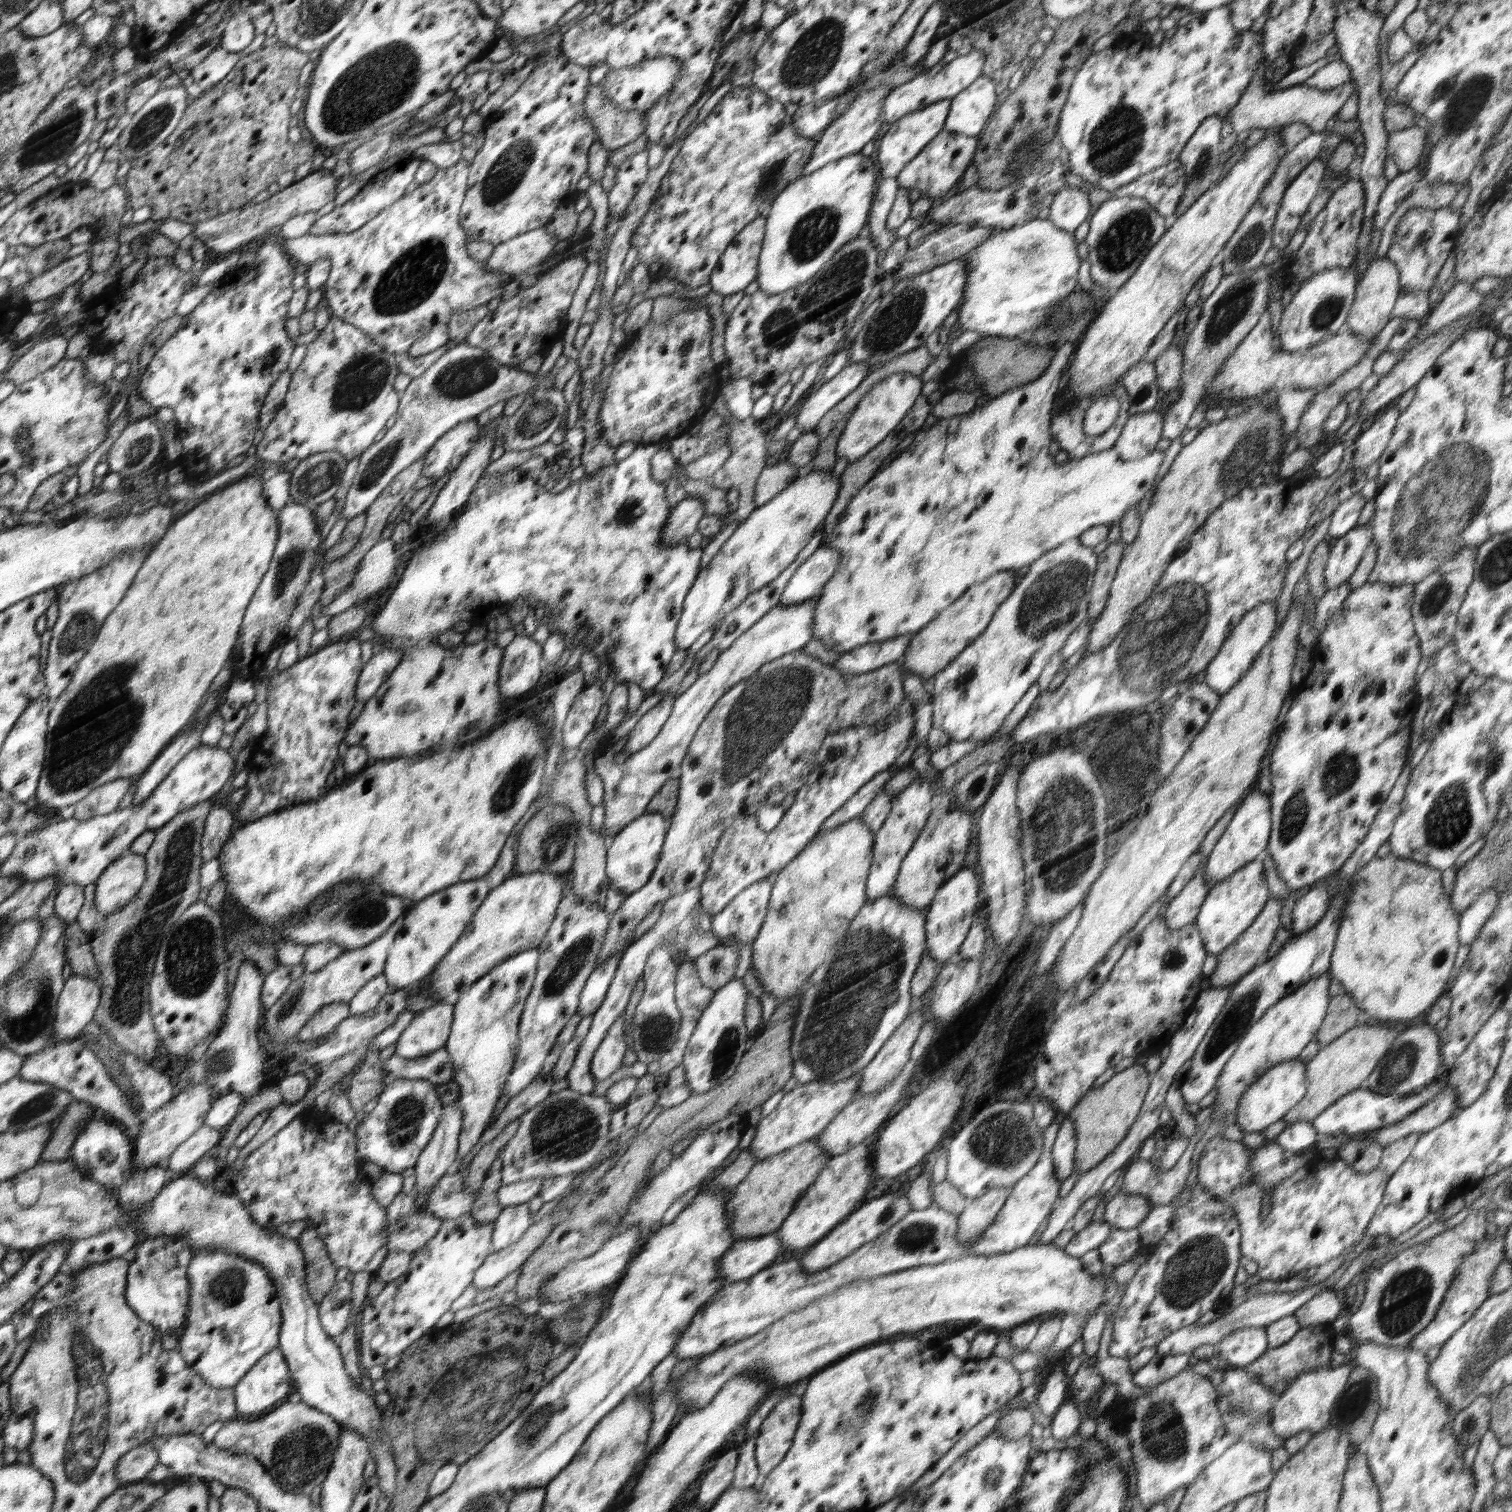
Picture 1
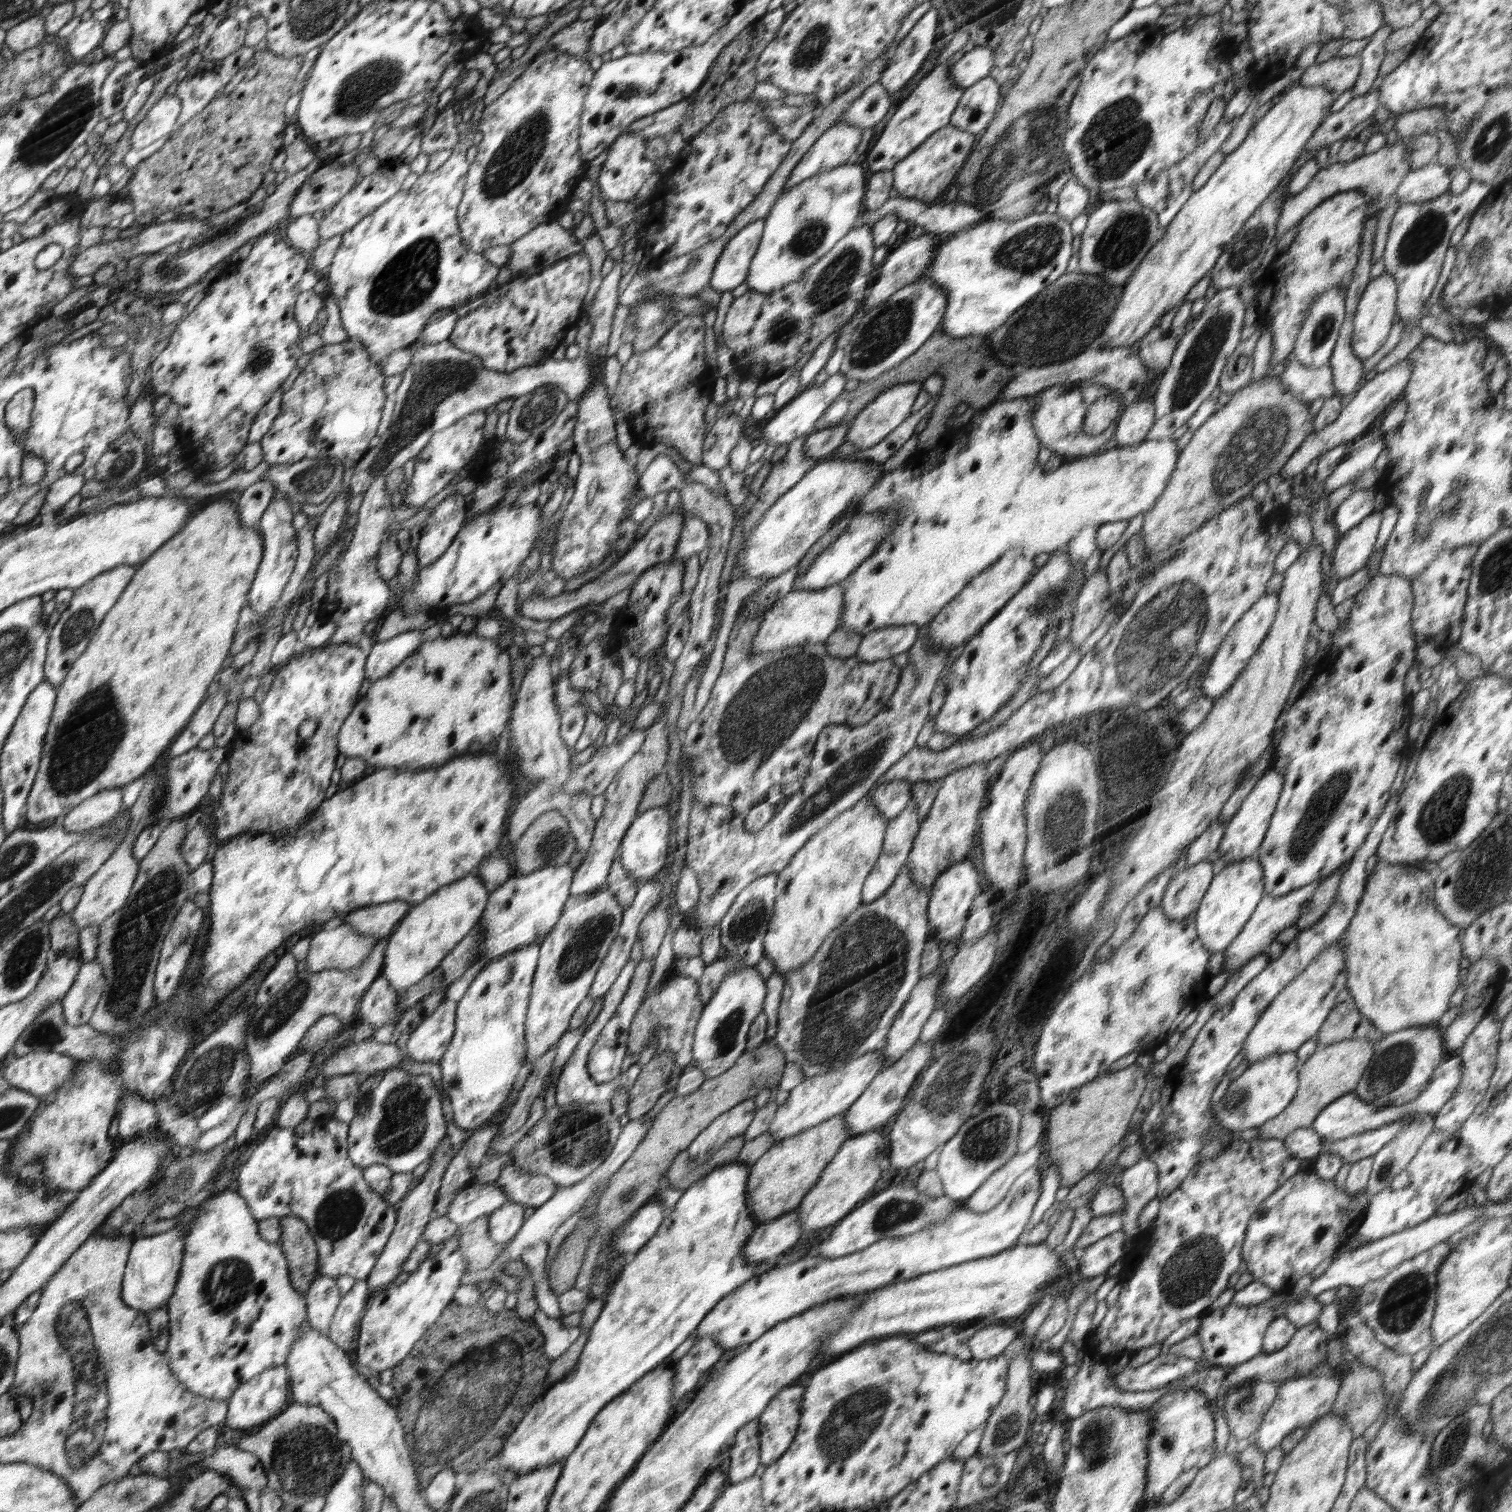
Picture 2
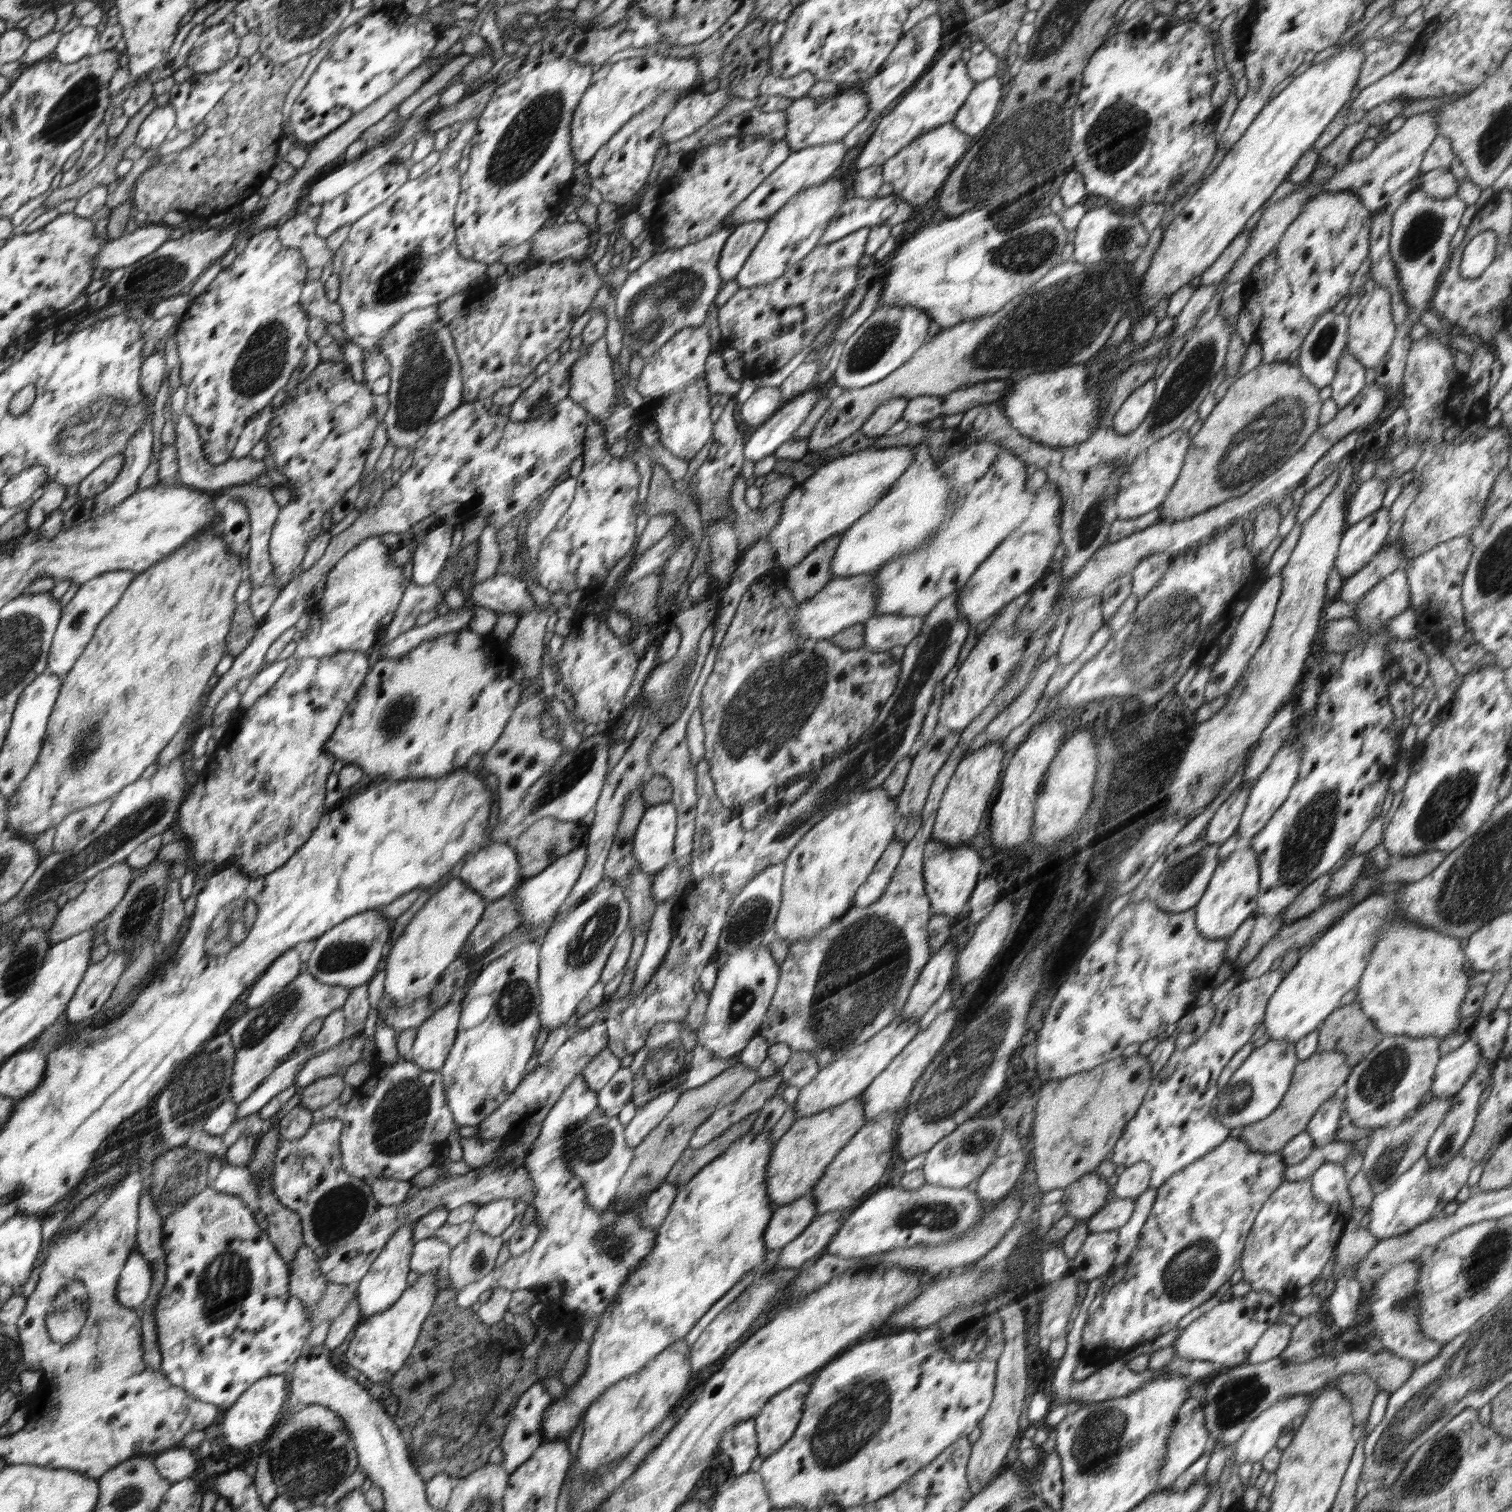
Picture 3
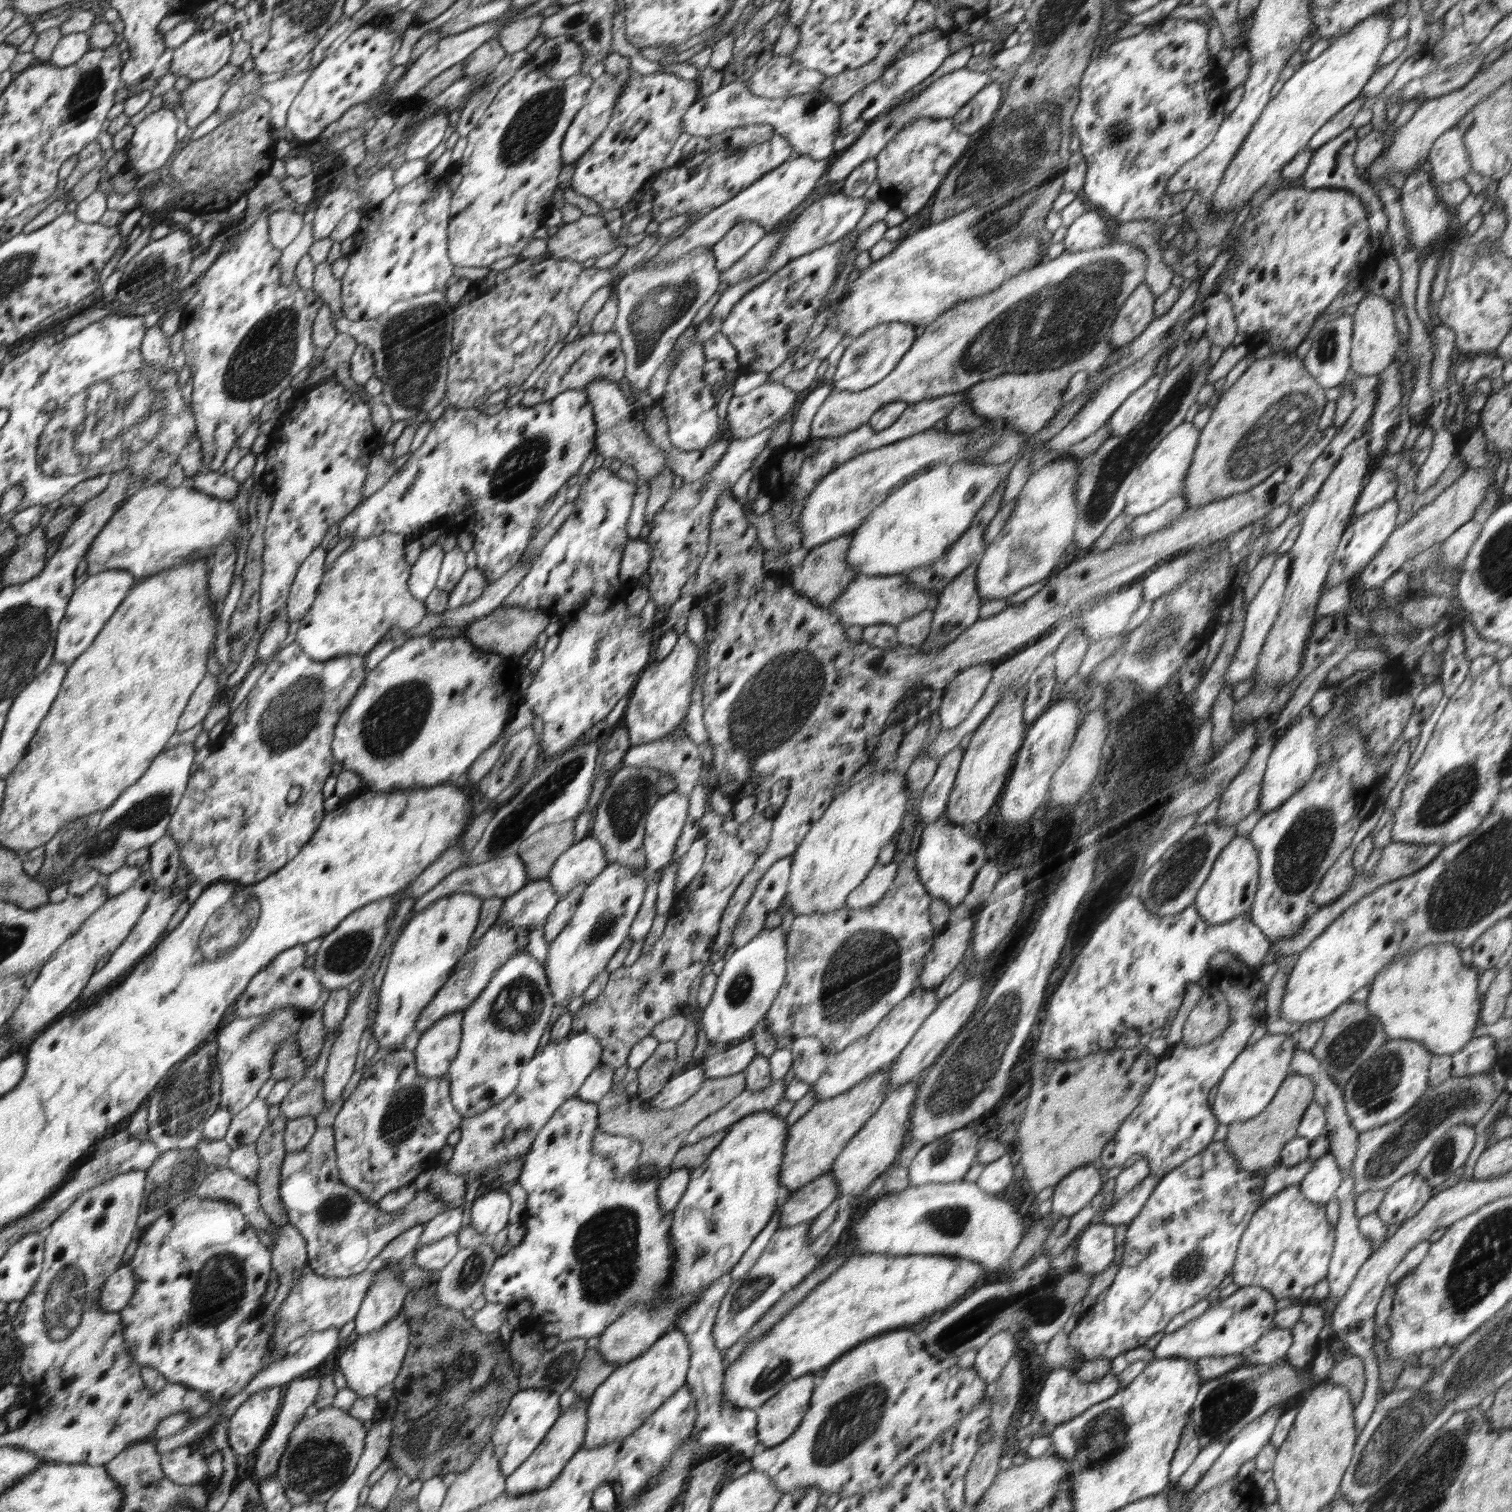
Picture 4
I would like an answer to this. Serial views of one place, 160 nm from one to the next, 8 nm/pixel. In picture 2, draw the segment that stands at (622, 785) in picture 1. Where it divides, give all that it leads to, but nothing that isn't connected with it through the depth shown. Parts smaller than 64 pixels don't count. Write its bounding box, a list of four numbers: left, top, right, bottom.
[748,583,843,654]

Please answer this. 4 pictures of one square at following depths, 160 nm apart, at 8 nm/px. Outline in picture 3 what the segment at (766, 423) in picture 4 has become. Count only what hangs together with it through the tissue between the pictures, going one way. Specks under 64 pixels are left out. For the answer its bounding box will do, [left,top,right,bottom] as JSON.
[738,387,784,428]

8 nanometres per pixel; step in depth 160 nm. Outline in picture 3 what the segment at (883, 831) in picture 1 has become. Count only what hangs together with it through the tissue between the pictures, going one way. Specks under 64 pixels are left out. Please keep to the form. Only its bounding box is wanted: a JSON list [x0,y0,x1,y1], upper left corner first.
[853,837,905,907]

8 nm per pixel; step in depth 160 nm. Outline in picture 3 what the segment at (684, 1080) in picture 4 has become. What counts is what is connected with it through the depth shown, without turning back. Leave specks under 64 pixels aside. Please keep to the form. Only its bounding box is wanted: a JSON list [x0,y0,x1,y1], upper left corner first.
[624,1084,682,1148]

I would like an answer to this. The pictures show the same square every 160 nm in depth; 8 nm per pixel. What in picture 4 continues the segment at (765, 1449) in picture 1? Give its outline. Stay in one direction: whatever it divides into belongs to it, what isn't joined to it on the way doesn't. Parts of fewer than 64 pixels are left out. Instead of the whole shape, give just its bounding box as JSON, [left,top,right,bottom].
[755,1375,816,1449]

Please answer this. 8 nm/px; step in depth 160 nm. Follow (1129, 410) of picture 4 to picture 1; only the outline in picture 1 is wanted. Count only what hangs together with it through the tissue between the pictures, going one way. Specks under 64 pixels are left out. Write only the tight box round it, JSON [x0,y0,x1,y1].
[1114,411,1163,459]

